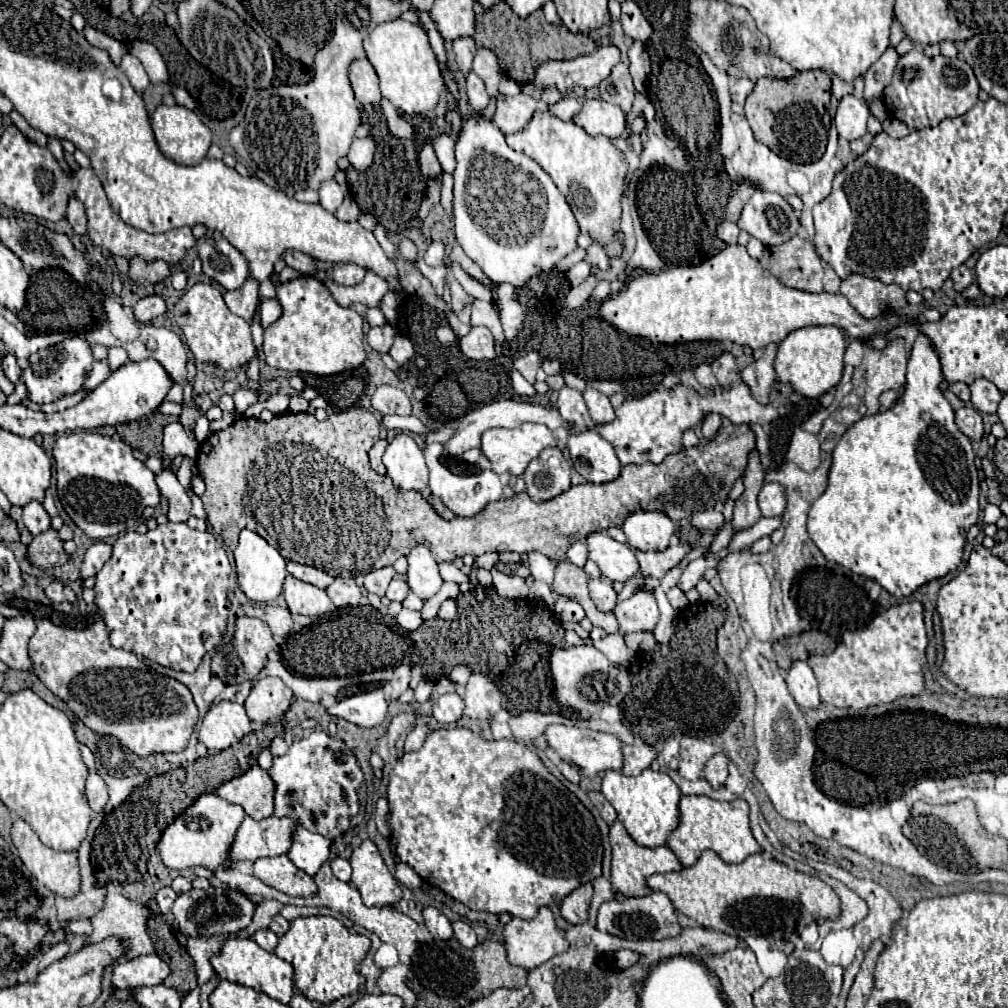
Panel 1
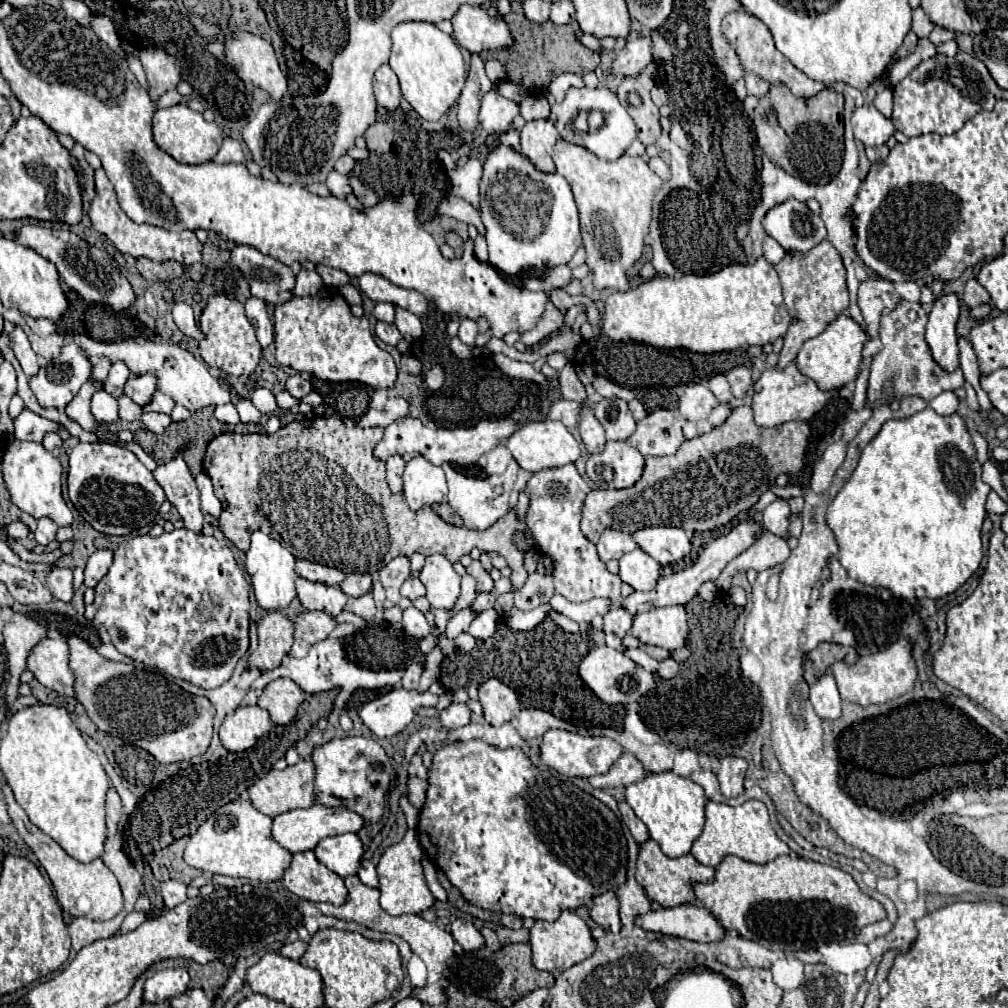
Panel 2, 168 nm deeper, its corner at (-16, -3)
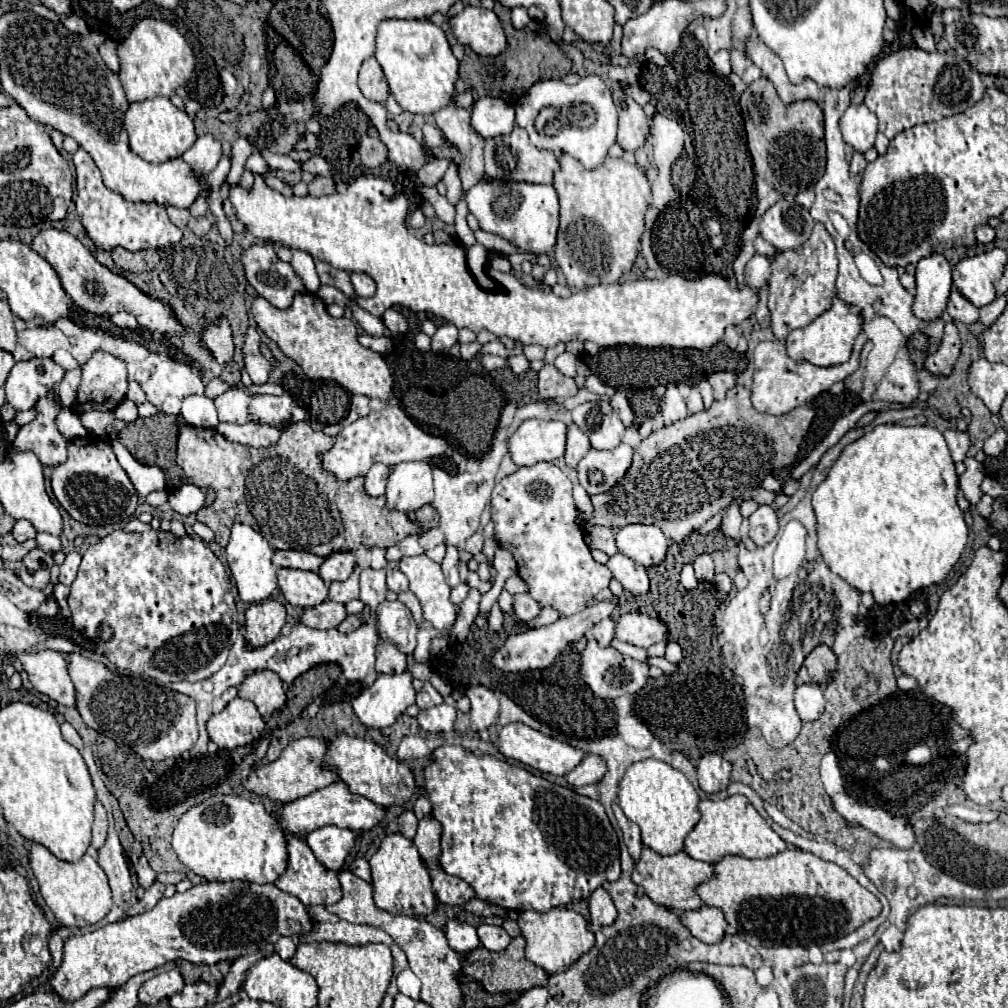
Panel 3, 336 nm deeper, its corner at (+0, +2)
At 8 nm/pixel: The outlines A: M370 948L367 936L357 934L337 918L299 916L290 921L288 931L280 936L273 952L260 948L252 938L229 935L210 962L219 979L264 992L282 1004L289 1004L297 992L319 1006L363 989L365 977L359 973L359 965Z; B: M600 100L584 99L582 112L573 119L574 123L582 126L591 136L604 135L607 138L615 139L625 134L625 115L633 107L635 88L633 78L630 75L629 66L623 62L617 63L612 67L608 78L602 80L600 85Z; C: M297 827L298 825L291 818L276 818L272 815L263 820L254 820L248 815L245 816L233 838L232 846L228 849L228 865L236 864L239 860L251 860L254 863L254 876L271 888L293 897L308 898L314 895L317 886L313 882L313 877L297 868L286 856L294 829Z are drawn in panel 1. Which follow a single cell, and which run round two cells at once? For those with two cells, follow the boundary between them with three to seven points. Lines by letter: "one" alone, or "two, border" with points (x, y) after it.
A: two, border (272, 953), (284, 959), (291, 966), (292, 983), (296, 991)
B: two, border (601, 99), (614, 103), (626, 113)
C: two, border (285, 854), (258, 857), (253, 862)

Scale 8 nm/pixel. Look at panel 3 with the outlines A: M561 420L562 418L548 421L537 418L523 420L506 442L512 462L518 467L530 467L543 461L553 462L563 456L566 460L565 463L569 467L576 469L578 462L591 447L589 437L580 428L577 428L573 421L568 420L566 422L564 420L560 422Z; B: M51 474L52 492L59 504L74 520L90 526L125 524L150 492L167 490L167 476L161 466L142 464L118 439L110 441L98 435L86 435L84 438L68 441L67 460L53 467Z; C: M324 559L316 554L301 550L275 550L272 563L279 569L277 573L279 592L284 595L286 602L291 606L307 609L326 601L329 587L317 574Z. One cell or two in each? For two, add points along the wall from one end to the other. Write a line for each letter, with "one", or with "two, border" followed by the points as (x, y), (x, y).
A: two, border (567, 422), (565, 439), (564, 456)
B: two, border (111, 441), (110, 446), (117, 462), (134, 486), (140, 501)
C: two, border (278, 568), (292, 567), (316, 573)

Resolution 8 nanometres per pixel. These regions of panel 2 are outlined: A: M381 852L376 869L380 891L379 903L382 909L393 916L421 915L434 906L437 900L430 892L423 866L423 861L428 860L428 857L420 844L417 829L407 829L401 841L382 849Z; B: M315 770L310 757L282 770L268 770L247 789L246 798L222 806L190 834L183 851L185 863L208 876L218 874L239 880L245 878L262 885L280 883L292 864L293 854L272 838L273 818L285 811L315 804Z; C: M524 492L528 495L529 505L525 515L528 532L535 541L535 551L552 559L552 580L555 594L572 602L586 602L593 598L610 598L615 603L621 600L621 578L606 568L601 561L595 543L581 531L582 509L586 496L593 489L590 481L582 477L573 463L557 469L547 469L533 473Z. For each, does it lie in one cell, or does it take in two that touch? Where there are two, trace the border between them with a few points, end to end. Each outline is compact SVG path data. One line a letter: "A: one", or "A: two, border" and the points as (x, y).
A: one
B: two, border (245, 798), (254, 807), (273, 817)
C: one

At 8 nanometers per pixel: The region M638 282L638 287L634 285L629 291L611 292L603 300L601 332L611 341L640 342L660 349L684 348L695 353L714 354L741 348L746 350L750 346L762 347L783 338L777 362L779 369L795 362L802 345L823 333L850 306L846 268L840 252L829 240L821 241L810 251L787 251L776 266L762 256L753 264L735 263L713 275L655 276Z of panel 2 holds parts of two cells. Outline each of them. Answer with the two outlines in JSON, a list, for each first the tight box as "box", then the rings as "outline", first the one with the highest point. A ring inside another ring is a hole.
[{"box":[775,240,850,369],"outline":[[[829,240],[821,241],[810,251],[787,251],[780,263],[776,264],[775,271],[781,281],[783,304],[793,319],[783,335],[783,346],[777,362],[777,367],[784,369],[784,366],[795,362],[802,345],[808,339],[823,333],[832,321],[849,309],[850,298],[846,268],[840,252]]]},{"box":[601,256,793,354],"outline":[[[764,256],[753,264],[728,265],[713,275],[655,276],[638,282],[638,287],[634,285],[629,291],[611,292],[603,300],[601,332],[611,341],[640,342],[660,349],[684,348],[695,353],[714,354],[773,344],[776,339],[783,338],[793,320],[783,304],[783,290],[775,266]]]}]

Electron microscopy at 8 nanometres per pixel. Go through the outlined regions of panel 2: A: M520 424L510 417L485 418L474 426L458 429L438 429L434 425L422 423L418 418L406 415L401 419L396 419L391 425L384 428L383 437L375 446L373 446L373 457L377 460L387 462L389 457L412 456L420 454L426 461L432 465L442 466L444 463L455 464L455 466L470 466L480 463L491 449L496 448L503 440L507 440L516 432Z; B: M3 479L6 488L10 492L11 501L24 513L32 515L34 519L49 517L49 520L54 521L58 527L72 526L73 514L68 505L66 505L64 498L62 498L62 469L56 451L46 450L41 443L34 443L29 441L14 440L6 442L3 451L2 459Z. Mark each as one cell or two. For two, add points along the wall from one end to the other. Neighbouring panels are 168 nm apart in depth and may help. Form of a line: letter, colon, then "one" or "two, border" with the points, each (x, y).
A: one
B: one

